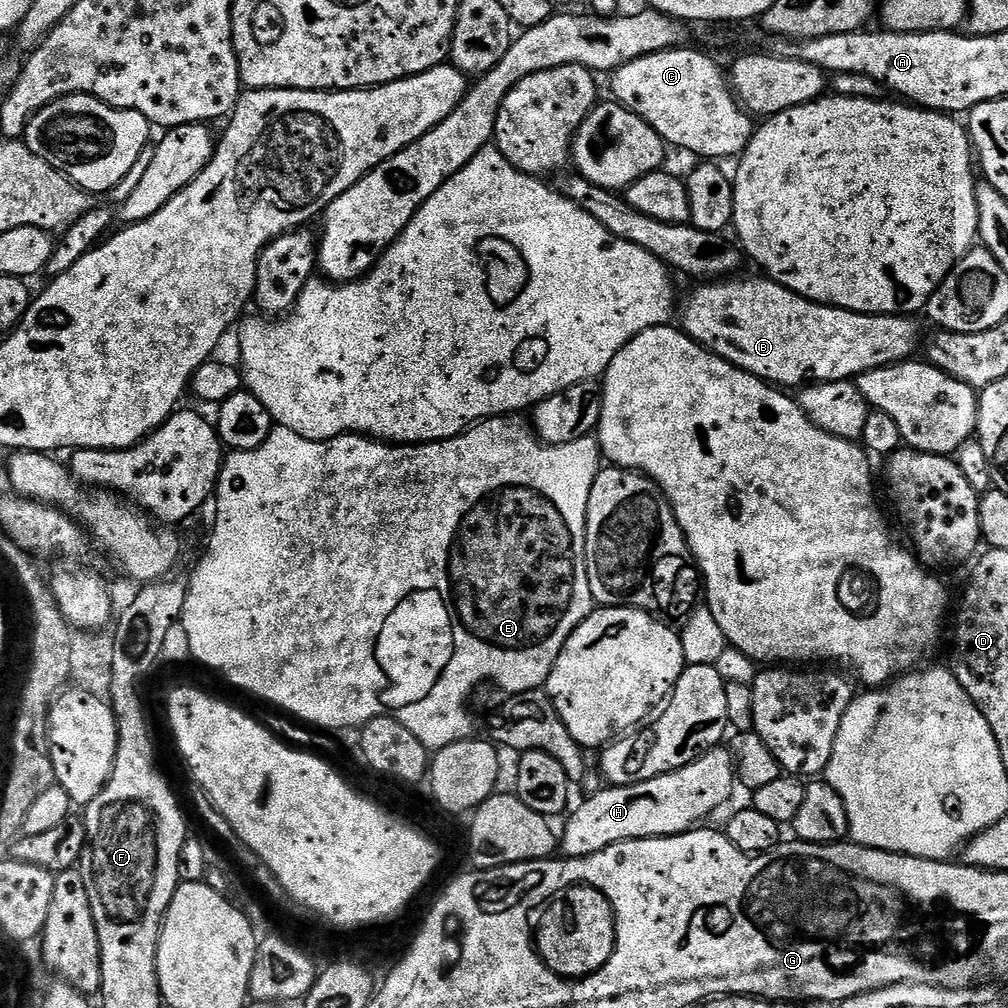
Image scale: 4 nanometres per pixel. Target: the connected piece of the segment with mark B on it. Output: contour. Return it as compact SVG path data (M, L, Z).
M756 274L748 281L728 278L723 282L704 282L688 300L684 308L683 331L687 332L697 344L728 360L743 372L759 376L761 380L792 390L795 384L804 386L813 380L847 380L869 372L875 368L885 368L891 364L911 361L922 335L916 329L915 319L907 315L877 316L866 312L851 312L832 308L828 304L816 304L783 288L778 282Z

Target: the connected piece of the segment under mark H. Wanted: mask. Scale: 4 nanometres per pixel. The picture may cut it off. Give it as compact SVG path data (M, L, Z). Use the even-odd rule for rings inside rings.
M717 746L694 762L658 778L621 788L604 786L601 792L582 801L580 809L565 822L564 836L562 832L558 840L559 851L568 858L589 856L618 842L652 840L656 836L677 836L679 832L690 832L731 798L732 787L737 787L737 784L731 751Z

